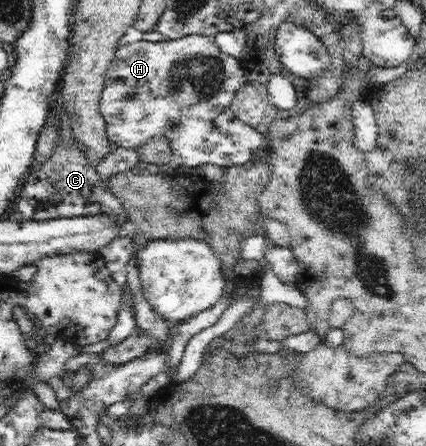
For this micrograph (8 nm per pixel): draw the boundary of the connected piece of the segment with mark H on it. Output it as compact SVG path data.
M199 33L157 43L141 40L122 45L114 52L114 58L106 71L99 105L108 137L119 147L134 151L155 135L168 139L168 158L143 159L136 166L137 170L156 174L167 174L167 171L172 173L180 165L197 167L211 163L226 168L264 156L268 150L267 137L243 123L231 111L232 99L244 82L243 66L245 63L242 60L223 53L213 38Z

